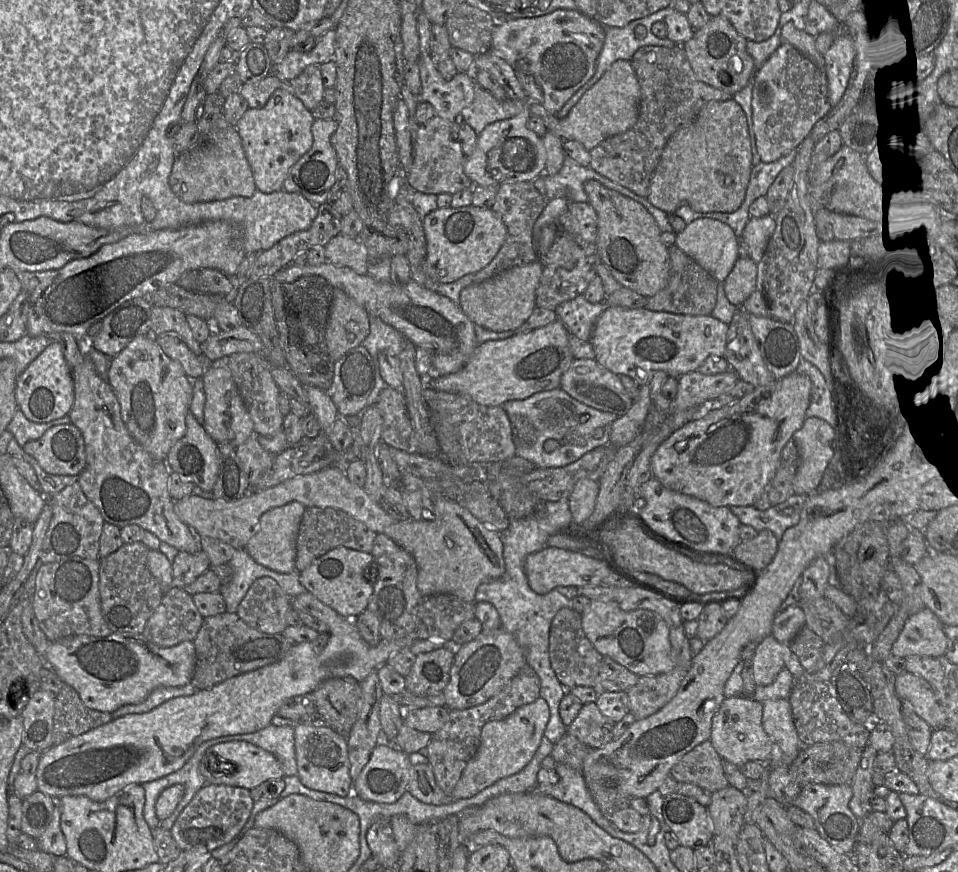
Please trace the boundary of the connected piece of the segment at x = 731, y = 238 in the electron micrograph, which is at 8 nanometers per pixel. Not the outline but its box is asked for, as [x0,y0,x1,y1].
[675,218,740,282]

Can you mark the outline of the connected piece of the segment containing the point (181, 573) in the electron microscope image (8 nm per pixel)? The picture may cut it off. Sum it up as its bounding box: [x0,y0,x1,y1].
[172,551,211,588]

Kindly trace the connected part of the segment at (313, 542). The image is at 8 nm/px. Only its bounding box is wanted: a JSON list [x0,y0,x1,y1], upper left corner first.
[295,507,377,570]

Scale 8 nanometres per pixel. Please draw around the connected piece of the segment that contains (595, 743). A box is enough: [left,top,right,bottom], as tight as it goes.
[567,702,615,749]

